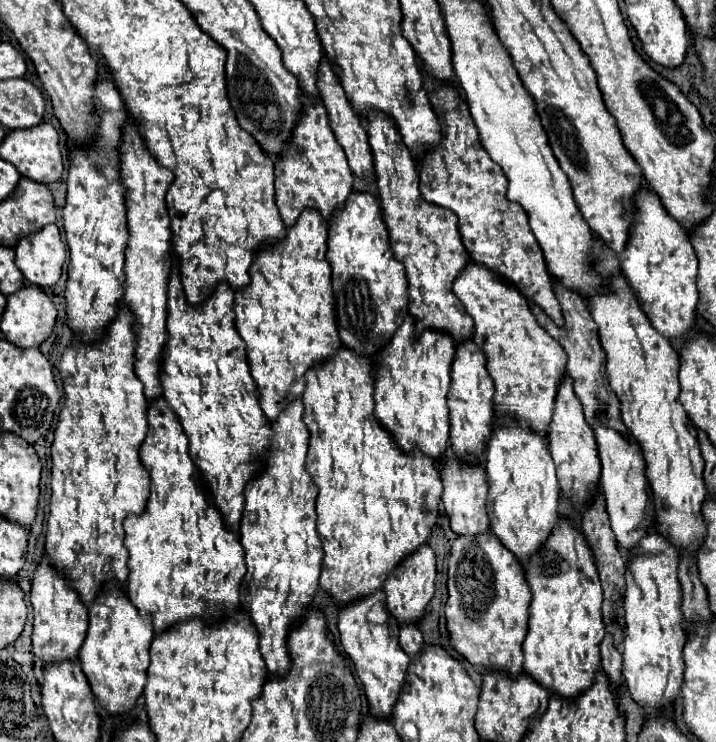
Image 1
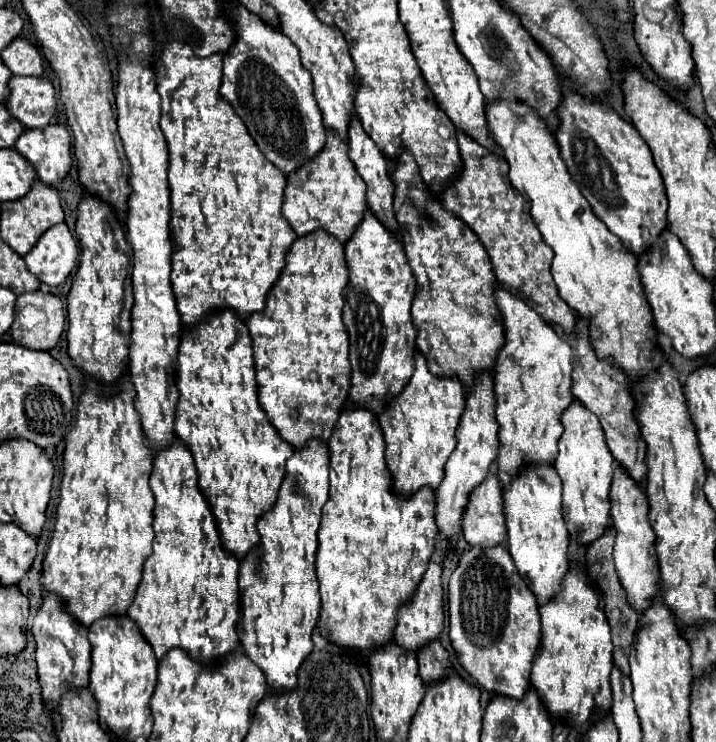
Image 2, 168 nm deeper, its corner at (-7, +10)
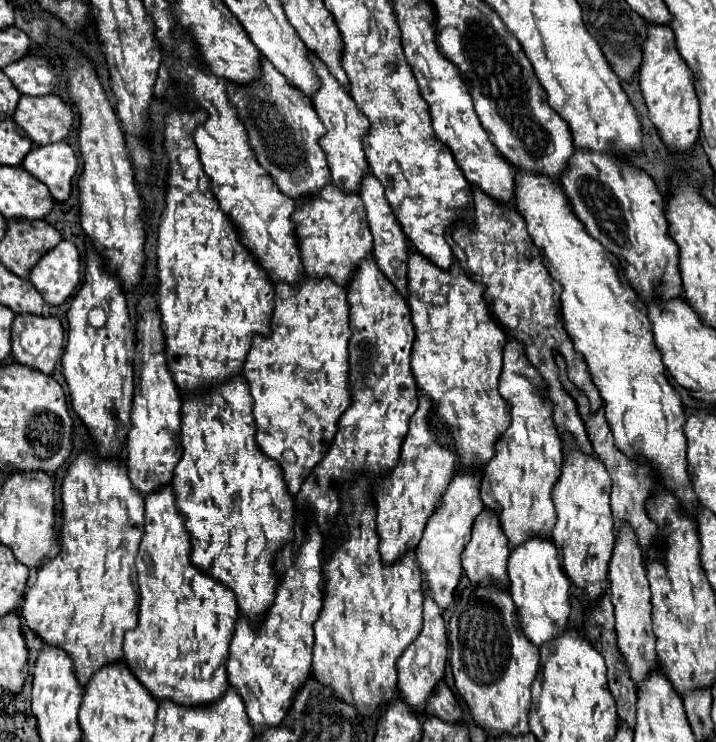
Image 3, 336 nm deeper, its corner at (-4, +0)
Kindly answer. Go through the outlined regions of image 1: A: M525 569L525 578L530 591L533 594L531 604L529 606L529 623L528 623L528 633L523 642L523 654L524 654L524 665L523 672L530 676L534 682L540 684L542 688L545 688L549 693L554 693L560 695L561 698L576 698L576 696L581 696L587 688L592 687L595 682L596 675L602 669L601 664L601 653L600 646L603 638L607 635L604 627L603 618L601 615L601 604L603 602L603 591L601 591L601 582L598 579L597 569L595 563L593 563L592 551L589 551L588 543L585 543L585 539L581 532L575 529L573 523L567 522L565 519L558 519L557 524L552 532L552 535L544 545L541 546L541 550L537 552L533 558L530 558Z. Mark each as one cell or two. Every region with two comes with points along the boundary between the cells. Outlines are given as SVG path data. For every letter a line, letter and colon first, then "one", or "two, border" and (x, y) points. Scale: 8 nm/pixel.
A: one

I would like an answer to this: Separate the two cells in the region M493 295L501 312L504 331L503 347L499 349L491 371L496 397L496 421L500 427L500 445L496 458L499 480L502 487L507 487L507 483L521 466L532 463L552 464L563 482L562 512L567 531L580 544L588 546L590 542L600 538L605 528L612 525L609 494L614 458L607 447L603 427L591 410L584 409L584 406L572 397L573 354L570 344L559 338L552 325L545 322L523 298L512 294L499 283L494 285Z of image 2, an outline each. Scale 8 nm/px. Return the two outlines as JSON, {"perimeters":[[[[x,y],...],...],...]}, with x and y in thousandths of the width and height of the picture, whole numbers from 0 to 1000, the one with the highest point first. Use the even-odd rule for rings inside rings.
{"perimeters":[[[[697,381],[690,384],[689,398],[700,420],[704,446],[703,468],[697,470],[686,500],[693,535],[693,567],[698,575],[696,586],[698,600],[693,621],[697,627],[697,647],[701,656],[708,656],[708,651],[728,628],[743,624],[771,625],[778,619],[779,593],[788,582],[782,561],[802,539],[799,535],[800,477],[796,464],[789,457],[781,456],[771,438],[761,434],[730,402],[715,396]]],[[[804,538],[784,557],[786,586],[779,593],[779,613],[771,628],[786,650],[785,678],[792,716],[810,733],[821,736],[838,725],[844,713],[855,708],[852,697],[852,655],[858,635],[858,617],[851,608],[842,575],[825,553],[816,551]]]]}

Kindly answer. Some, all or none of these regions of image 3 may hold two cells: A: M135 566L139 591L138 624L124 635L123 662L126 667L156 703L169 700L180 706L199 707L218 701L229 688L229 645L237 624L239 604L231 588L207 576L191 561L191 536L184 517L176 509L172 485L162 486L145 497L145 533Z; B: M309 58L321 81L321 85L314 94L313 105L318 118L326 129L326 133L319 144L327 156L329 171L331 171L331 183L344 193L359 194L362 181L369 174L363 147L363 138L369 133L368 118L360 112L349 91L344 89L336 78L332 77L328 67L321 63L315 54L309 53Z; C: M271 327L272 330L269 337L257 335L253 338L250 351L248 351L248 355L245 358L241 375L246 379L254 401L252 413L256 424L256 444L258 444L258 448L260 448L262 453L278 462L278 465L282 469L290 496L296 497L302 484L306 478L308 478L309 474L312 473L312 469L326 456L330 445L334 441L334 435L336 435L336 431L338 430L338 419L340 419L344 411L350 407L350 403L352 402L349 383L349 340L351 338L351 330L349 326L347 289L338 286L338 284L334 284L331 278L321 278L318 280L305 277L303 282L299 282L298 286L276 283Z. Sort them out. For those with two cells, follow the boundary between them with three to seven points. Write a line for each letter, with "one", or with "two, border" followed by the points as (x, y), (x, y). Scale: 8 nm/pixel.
A: one
B: one
C: one

